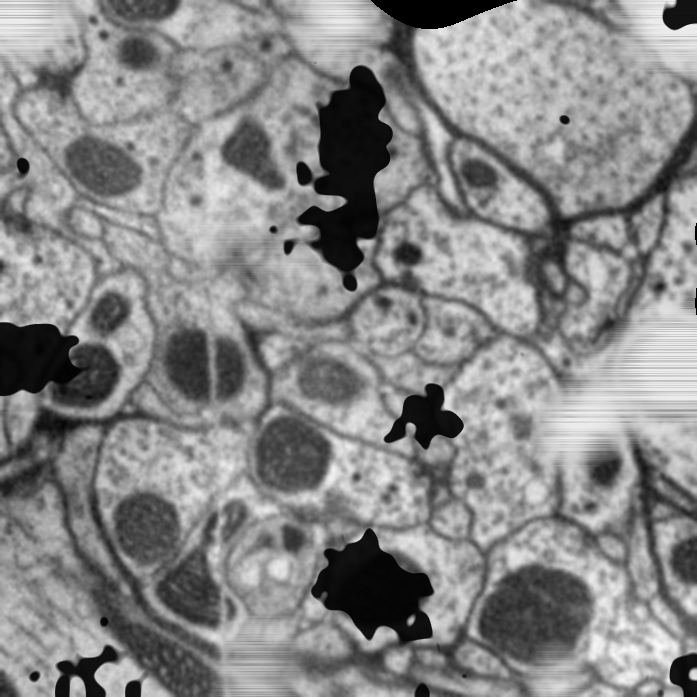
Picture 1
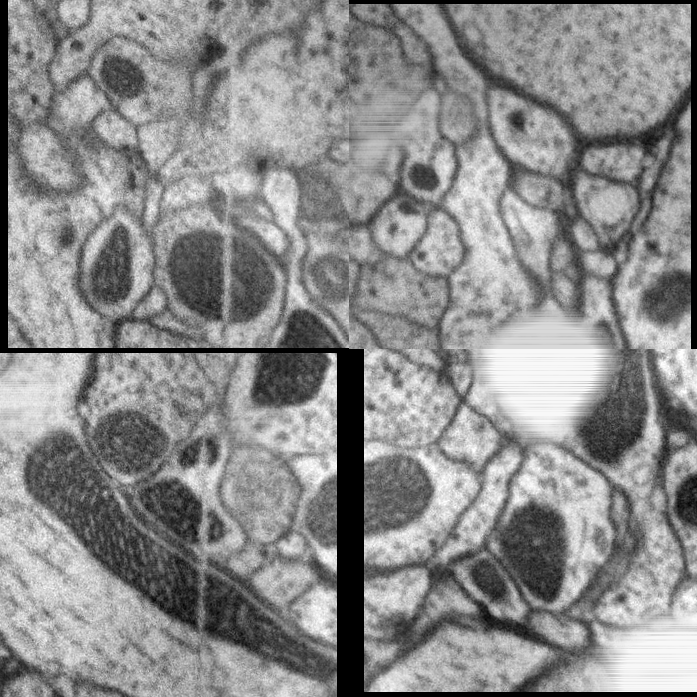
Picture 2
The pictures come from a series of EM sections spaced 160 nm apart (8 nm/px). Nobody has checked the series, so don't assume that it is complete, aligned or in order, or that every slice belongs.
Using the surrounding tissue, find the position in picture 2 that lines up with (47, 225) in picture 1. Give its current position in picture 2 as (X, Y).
(70, 122)

